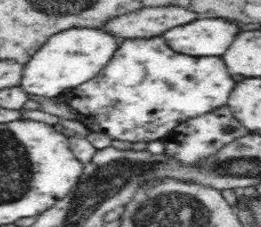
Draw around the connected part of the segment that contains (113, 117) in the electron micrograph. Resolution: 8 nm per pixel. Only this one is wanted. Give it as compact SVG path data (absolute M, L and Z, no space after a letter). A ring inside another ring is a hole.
M165 37L125 39L119 53L97 76L71 88L65 102L83 117L94 117L103 134L127 143L151 143L166 138L184 121L227 105L235 79L221 57L191 57L175 53Z

